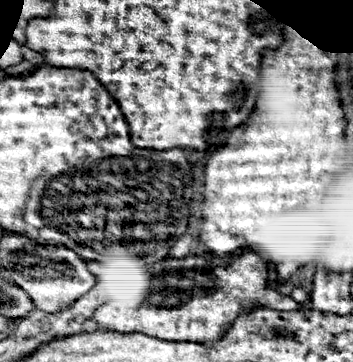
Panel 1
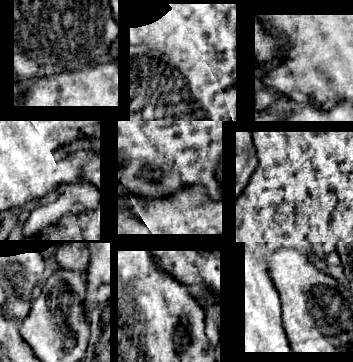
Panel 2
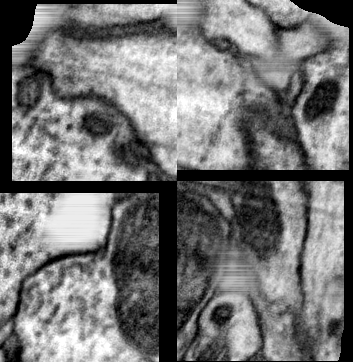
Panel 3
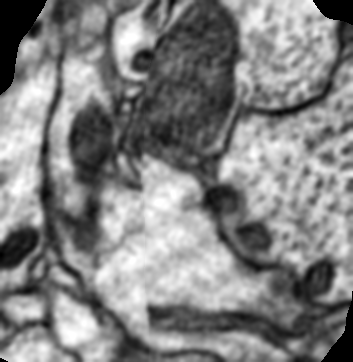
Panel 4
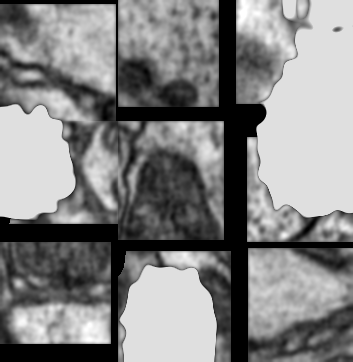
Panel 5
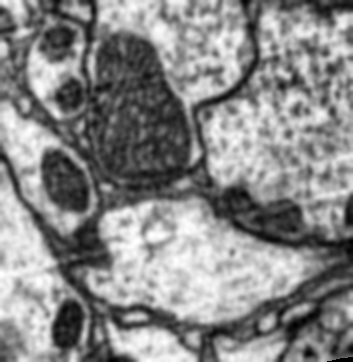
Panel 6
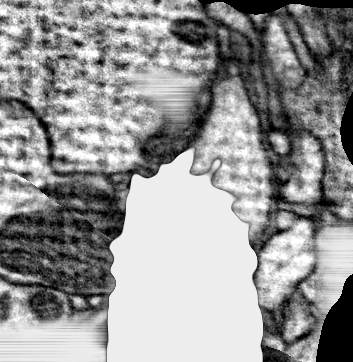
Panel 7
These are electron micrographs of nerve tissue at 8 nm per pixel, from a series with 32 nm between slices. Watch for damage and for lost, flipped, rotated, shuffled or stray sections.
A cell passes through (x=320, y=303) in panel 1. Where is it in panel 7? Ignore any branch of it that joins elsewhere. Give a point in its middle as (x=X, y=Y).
(x=301, y=321)

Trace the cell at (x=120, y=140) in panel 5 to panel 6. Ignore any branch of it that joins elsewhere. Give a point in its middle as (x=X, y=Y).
(x=55, y=73)

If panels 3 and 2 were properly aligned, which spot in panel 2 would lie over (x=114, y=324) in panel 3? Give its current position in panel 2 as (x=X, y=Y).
(x=181, y=63)

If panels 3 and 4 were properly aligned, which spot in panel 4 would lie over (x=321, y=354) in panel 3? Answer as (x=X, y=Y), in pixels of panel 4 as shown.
(x=51, y=5)

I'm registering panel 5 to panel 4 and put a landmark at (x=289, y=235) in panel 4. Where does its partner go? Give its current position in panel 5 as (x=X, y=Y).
(x=210, y=75)

